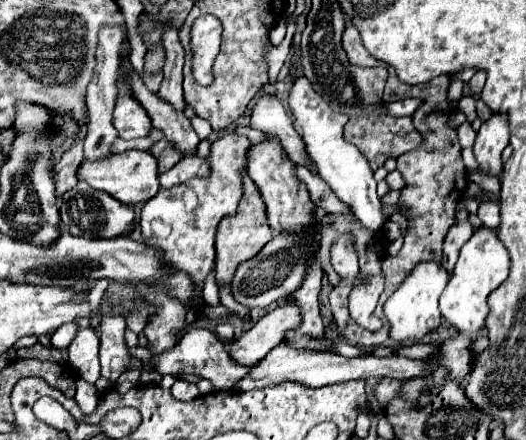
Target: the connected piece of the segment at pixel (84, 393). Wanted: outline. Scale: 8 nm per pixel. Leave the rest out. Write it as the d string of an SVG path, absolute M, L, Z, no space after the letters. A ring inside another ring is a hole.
M78 379L78 391L76 391L76 403L80 405L80 409L84 413L94 413L94 409L98 407L98 399L100 399L100 393L96 391L94 385L86 383L84 379Z

